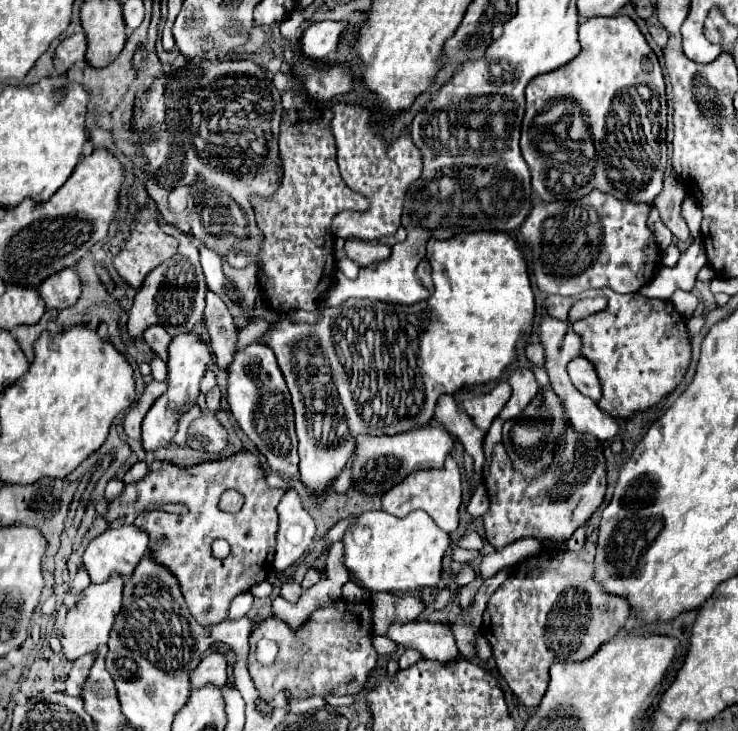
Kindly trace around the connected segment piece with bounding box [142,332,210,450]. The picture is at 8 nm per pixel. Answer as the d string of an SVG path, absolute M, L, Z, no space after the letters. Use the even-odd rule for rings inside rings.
M178 334L172 338L170 346L168 346L168 378L166 378L166 384L168 384L168 390L152 404L152 408L148 410L144 422L142 422L142 444L144 444L144 450L156 450L160 446L166 446L174 432L176 432L176 424L178 424L178 418L190 410L198 398L198 386L200 386L200 380L206 372L206 366L210 364L210 352L208 352L208 346L204 342L198 340L196 334Z

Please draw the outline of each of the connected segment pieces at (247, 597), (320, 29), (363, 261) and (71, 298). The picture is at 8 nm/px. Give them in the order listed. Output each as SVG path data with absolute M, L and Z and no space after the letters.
M242 592L242 594L238 594L234 600L232 600L232 604L230 604L230 614L228 614L228 618L242 618L242 616L246 616L248 614L248 610L250 610L250 606L252 606L252 600L254 600L254 596L250 594L250 592Z
M316 22L310 24L300 38L300 52L308 60L322 60L328 52L338 48L340 36L344 32L344 22Z
M346 240L346 256L354 262L358 262L360 266L368 266L372 263L382 260L382 258L388 258L388 254L391 254L391 248L386 244L378 244L378 242L360 242L360 240Z
M70 268L58 274L52 274L52 278L46 278L40 284L38 292L46 304L46 310L62 310L72 306L78 300L82 286L80 286L78 274Z

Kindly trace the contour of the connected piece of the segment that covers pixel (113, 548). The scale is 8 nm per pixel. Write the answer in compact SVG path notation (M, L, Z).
M130 524L130 526L120 526L120 528L108 528L104 534L100 534L98 538L94 538L88 544L82 562L90 576L90 582L94 582L94 584L106 582L112 574L120 574L126 580L132 576L136 564L146 554L146 548L148 548L148 536L142 530L138 530L136 526Z

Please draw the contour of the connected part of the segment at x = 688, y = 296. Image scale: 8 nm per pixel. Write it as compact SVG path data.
M676 290L670 300L672 300L672 304L676 306L676 310L678 310L680 314L684 314L686 318L690 318L690 316L694 314L696 306L698 306L698 296L692 294L692 292L684 292L684 290Z

